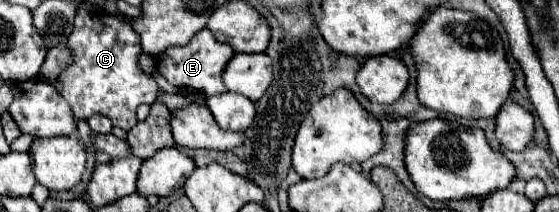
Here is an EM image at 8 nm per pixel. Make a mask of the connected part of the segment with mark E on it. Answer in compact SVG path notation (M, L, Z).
M208 28L200 30L188 44L184 46L170 46L156 62L158 72L174 86L180 88L194 88L196 92L204 94L204 96L212 96L212 94L222 94L224 92L224 84L220 80L220 74L224 70L224 66L228 64L228 60L232 58L234 50L228 44L218 42L212 32Z

